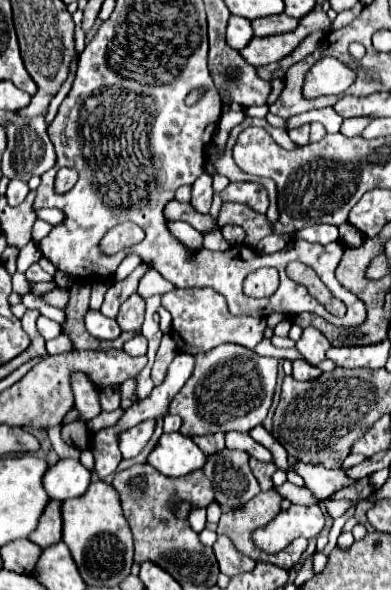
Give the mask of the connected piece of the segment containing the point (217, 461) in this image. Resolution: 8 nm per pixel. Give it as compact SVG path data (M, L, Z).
M225 447L223 451L209 455L207 465L203 465L203 473L213 481L217 503L225 507L233 507L237 503L245 505L261 491L249 469L249 455L245 451Z

